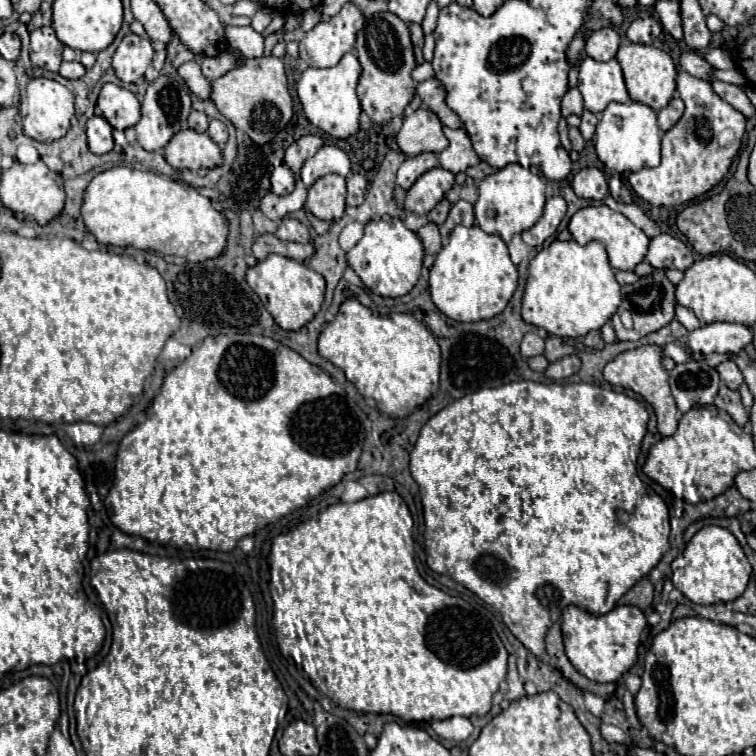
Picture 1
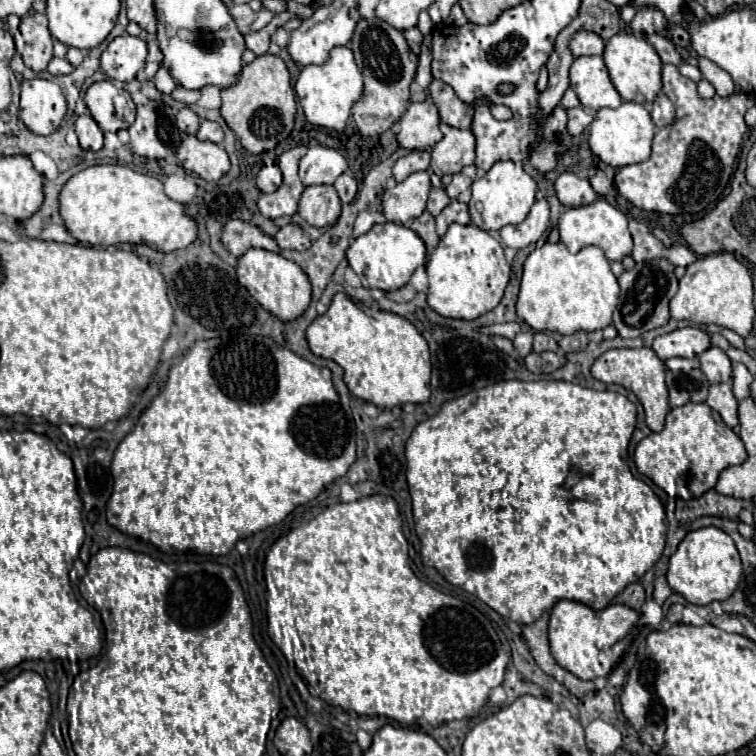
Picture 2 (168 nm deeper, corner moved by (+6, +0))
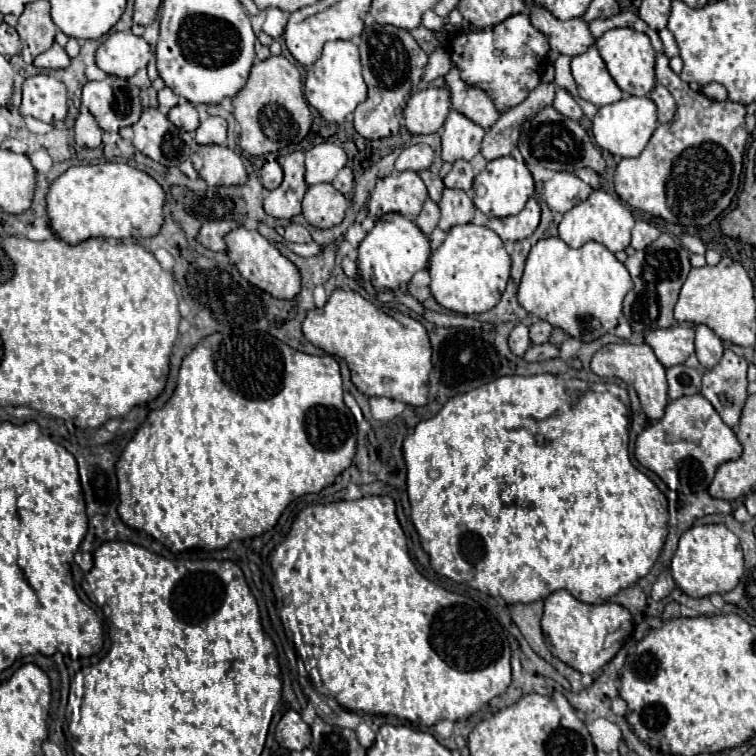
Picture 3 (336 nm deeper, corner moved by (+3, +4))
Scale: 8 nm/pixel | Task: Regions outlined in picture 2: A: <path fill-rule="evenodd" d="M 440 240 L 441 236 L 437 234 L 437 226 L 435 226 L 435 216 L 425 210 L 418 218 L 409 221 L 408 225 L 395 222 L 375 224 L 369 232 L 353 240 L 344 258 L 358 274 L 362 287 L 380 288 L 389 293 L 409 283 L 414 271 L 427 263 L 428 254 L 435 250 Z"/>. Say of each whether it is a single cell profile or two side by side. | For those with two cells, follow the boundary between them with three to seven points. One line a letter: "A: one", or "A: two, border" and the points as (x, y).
A: two, border (408, 225), (423, 241), (428, 253)

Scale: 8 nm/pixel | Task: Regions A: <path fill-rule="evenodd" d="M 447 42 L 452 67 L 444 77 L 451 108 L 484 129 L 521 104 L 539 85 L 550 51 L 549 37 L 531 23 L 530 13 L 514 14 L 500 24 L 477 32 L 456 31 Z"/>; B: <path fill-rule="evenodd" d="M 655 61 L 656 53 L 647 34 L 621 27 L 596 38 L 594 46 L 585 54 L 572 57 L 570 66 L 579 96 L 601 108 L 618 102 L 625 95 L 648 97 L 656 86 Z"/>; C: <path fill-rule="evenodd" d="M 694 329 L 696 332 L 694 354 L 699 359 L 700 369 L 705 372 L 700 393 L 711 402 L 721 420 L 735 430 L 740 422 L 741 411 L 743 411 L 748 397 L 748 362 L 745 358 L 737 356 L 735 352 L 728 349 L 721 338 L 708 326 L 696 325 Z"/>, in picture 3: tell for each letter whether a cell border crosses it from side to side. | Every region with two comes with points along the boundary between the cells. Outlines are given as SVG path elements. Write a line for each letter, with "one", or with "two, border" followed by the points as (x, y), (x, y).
A: two, border (452, 67), (458, 71), (460, 78), (466, 84), (479, 87), (490, 98), (501, 114)
B: two, border (594, 45), (610, 77), (625, 94)
C: two, border (726, 347), (720, 360), (705, 372)

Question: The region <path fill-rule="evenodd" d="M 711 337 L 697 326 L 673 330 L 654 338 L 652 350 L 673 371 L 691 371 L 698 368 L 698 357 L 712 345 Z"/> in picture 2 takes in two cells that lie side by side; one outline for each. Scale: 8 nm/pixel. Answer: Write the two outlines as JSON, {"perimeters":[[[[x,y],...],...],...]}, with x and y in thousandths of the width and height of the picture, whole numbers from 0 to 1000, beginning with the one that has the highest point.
{"perimeters":[[[[913,429],[910,433],[865,447],[862,463],[878,479],[894,472],[922,475],[942,456],[939,448],[937,440]]],[[[899,472],[886,474],[880,479],[880,487],[890,491],[914,491],[923,487],[923,476]]]]}

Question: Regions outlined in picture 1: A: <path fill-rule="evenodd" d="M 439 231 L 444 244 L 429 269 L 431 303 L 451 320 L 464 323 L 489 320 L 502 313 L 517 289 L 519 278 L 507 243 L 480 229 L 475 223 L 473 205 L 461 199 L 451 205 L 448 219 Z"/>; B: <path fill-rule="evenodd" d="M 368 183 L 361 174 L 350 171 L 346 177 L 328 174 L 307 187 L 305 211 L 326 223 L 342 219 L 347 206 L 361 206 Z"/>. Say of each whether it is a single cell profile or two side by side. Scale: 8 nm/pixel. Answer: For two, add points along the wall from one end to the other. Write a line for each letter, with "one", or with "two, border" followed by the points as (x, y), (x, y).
A: two, border (475, 224), (469, 226), (458, 224), (451, 231), (445, 242)
B: two, border (345, 177), (345, 203), (347, 205)

